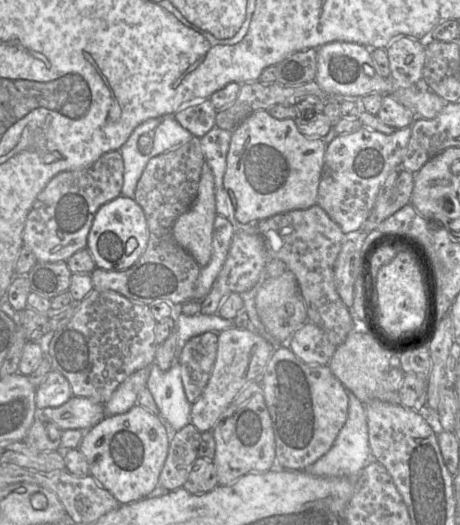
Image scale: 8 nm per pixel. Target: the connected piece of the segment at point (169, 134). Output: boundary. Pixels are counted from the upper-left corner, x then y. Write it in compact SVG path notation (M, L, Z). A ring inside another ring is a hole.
M174 115L164 116L167 118L164 118L153 133L153 148L149 153L153 158L189 142L194 137L178 123Z

